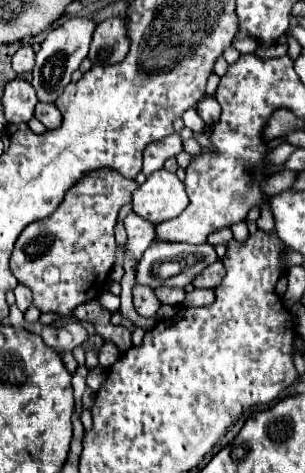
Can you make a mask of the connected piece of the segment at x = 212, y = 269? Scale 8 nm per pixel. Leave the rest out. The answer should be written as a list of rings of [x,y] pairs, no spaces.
[[[216,261],[216,263],[208,265],[208,269],[204,269],[204,273],[200,273],[200,275],[192,281],[192,285],[194,285],[194,287],[204,287],[204,289],[214,289],[214,287],[220,285],[224,273],[226,273],[226,271],[224,271],[222,261]]]

